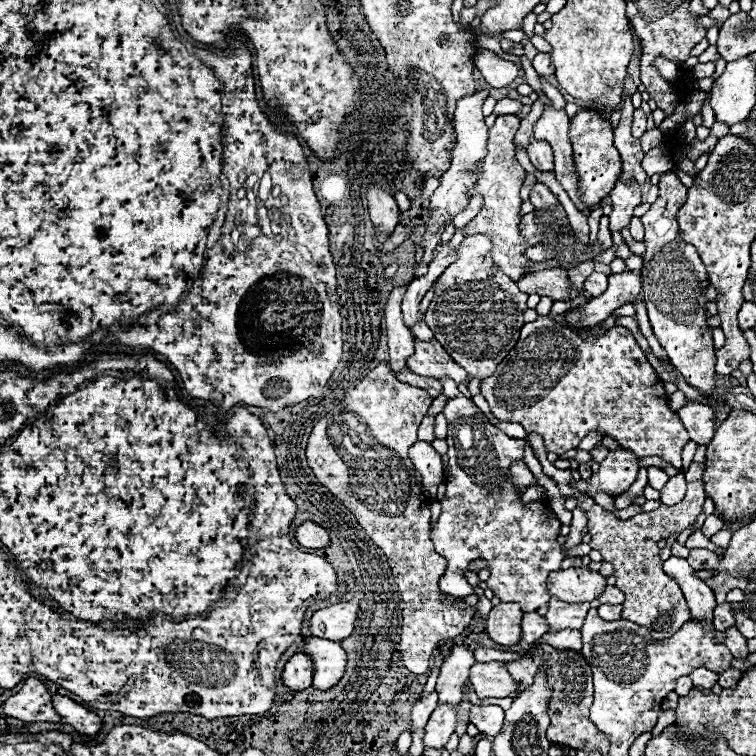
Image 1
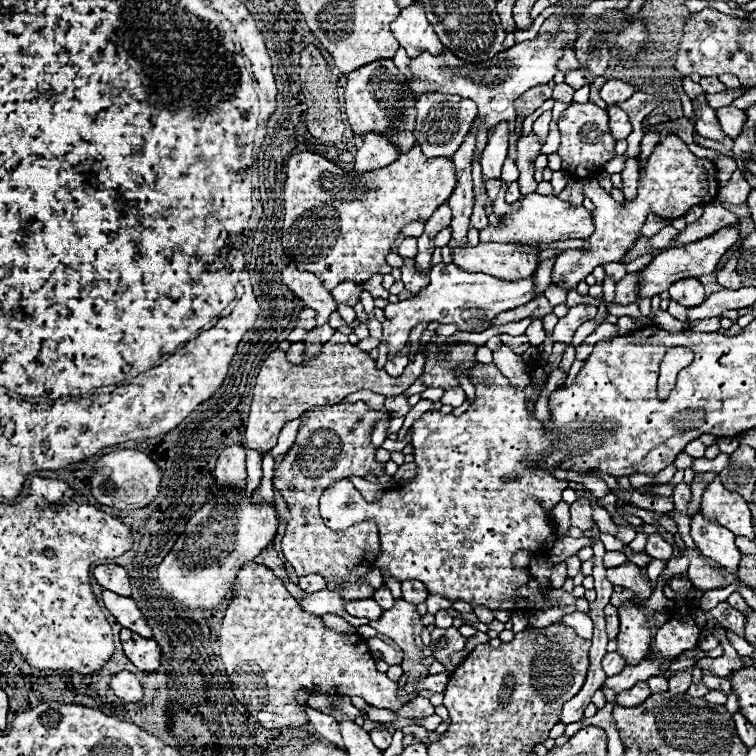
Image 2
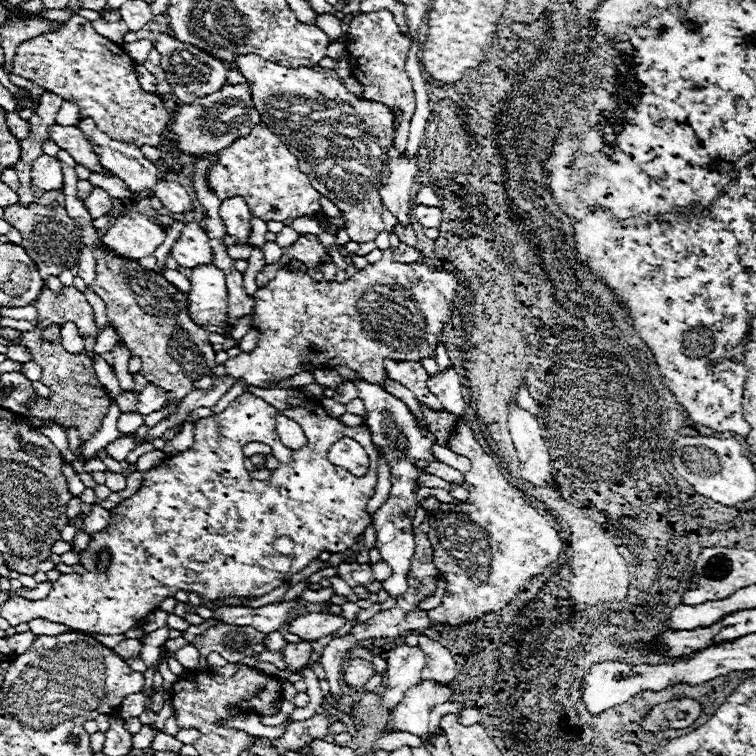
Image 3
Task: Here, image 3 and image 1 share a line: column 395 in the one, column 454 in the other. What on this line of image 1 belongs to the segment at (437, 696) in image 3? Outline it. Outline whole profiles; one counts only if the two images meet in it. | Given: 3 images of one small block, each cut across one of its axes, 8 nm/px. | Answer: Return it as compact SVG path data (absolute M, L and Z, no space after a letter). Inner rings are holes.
M442 704L438 706L428 724L426 724L426 734L424 734L424 748L436 748L436 750L442 750L446 746L446 742L450 740L450 736L454 734L454 728L456 728L456 710L454 706L450 704Z

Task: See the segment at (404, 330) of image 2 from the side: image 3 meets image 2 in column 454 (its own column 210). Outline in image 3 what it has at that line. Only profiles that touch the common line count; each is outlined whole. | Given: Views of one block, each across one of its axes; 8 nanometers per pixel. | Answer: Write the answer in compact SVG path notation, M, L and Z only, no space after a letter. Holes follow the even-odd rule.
M198 266L190 276L188 290L190 318L200 326L220 326L228 322L228 288L224 272L216 266Z

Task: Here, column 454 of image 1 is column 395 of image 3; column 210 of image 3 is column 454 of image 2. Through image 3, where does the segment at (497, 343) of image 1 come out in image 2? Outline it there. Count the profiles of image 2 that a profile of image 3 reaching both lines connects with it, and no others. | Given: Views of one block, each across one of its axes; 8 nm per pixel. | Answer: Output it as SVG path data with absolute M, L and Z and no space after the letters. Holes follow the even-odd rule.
M456 386L456 388L450 388L450 390L444 392L444 396L442 396L442 404L448 404L448 406L458 408L458 406L462 406L464 398L466 398L464 390L462 390L460 386Z

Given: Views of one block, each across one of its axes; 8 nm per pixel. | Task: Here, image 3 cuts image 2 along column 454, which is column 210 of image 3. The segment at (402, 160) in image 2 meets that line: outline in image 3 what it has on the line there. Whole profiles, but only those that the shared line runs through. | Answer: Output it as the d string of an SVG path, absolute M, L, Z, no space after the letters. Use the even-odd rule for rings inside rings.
M256 124L252 134L234 140L230 148L220 152L218 164L210 170L208 184L220 200L242 196L248 202L252 215L265 222L316 216L322 210L320 192L316 192L310 180L300 172L298 158L280 142L278 136L266 130L264 124Z

